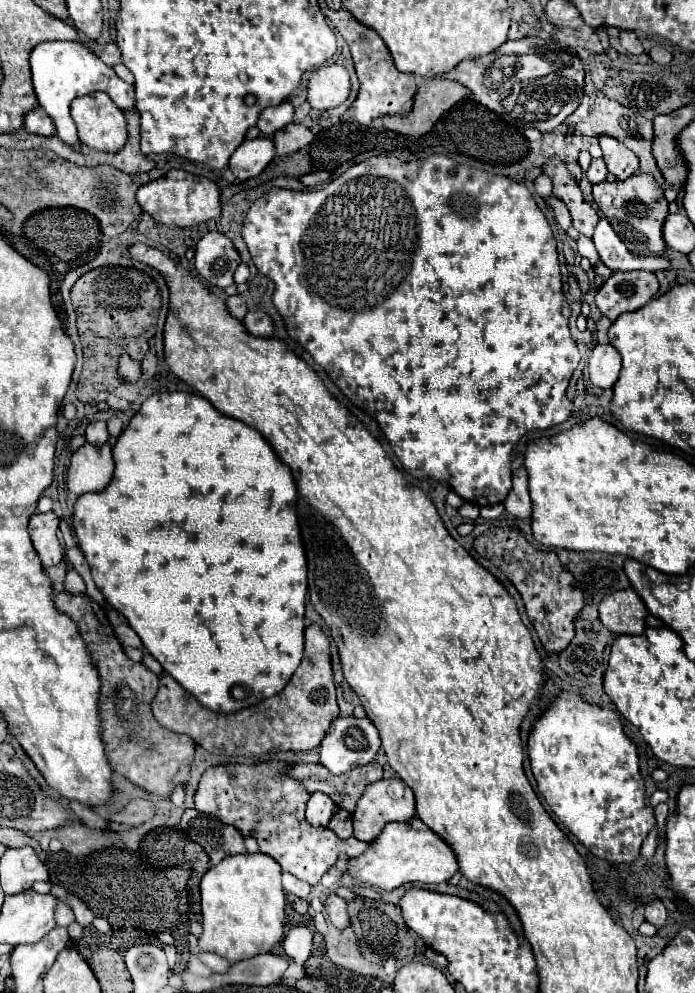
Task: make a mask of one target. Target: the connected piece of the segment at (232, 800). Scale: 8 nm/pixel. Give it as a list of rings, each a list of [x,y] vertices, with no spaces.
[[[272,761],[272,763],[258,763],[258,765],[216,765],[210,767],[198,785],[196,791],[196,809],[208,815],[216,815],[222,823],[236,827],[244,837],[252,835],[258,845],[260,851],[270,855],[272,859],[276,859],[280,863],[280,867],[288,873],[292,873],[294,877],[298,877],[300,881],[306,881],[310,885],[318,885],[322,875],[336,863],[338,853],[344,853],[348,857],[360,857],[370,843],[362,843],[356,837],[348,837],[348,839],[340,839],[334,831],[330,829],[318,829],[306,823],[304,819],[304,807],[306,801],[310,799],[310,793],[306,791],[306,787],[294,779],[292,775],[286,775],[286,769],[290,765],[284,761]]]

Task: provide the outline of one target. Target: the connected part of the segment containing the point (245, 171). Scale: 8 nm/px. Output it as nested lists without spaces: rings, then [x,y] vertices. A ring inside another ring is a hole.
[[[268,137],[244,139],[244,143],[230,157],[230,171],[238,179],[250,179],[264,171],[274,157],[274,143]]]

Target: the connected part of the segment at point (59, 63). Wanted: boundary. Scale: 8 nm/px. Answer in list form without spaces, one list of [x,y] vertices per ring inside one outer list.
[[[44,41],[36,45],[30,53],[30,67],[32,67],[32,81],[34,91],[38,97],[38,105],[48,113],[48,117],[54,121],[56,137],[62,139],[66,145],[70,145],[74,151],[80,149],[80,139],[76,135],[76,125],[70,117],[70,103],[72,99],[96,91],[104,91],[110,95],[110,99],[120,109],[132,109],[132,85],[122,81],[112,67],[102,63],[86,45],[80,41]]]

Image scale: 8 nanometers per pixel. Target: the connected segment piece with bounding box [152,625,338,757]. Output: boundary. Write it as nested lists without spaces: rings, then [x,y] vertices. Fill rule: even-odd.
[[[308,625],[304,631],[302,663],[282,693],[232,715],[208,711],[168,673],[162,673],[160,689],[152,701],[152,713],[166,729],[192,737],[200,747],[214,755],[256,757],[270,751],[310,751],[322,743],[332,719],[338,717],[330,643],[318,625]]]

